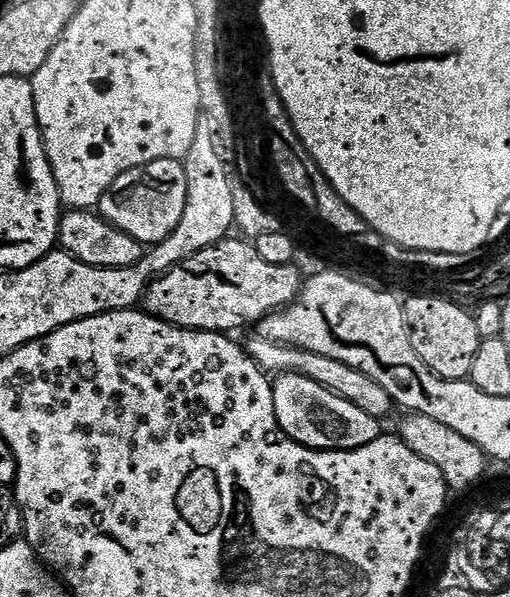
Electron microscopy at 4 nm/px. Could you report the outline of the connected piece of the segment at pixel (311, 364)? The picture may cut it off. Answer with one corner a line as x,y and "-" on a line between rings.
257,335
251,337
250,342
245,342
244,348
263,373
267,375
295,373
312,379
312,383
320,383
320,387
332,391
332,395
340,395
340,399
348,399
348,403
360,407
364,415
385,419
390,412
395,412
396,406
388,391
384,391
384,387
380,387
376,379
368,379
364,371
356,371
356,367
348,367
348,363
340,363
340,359
328,359
328,355
316,355
316,351
304,351
296,347
272,343

